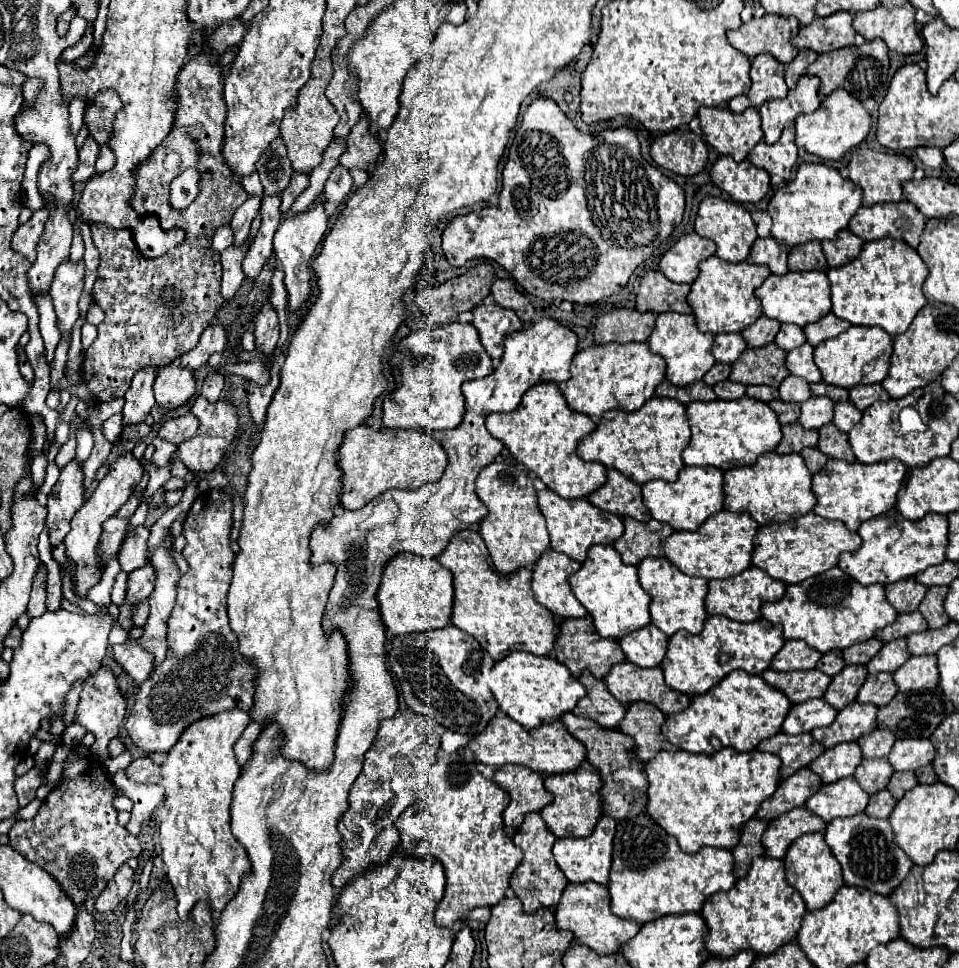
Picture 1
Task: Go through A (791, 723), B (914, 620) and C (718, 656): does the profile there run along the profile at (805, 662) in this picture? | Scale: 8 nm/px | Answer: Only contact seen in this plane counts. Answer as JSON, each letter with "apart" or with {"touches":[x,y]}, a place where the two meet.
{"A":"apart","B":"apart","C":{"touches":[776,654]}}

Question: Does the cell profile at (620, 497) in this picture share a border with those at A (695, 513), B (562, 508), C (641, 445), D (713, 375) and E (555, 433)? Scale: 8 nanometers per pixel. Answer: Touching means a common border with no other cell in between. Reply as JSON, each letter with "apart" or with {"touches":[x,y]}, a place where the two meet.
{"A":{"touches":[644,503]},"B":{"touches":[604,509]},"C":{"touches":[625,475]},"D":"apart","E":{"touches":[601,485]}}

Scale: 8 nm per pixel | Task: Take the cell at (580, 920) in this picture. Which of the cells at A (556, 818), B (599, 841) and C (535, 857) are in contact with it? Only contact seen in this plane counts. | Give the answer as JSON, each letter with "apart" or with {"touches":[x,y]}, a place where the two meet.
{"A":"apart","B":{"touches":[588,881]},"C":{"touches":[560,895]}}

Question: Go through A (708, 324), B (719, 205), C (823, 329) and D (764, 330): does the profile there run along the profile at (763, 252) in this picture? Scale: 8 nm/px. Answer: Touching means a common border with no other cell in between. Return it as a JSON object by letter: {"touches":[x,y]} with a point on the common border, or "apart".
{"A":{"touches":[761,264]},"B":{"touches":[750,248]},"C":"apart","D":"apart"}

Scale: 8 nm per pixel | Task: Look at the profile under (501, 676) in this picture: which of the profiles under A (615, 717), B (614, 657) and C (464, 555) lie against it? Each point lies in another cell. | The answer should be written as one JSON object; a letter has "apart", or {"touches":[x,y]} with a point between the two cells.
{"A":{"touches":[581,697]},"B":{"touches":[565,666]},"C":{"touches":[519,651]}}

